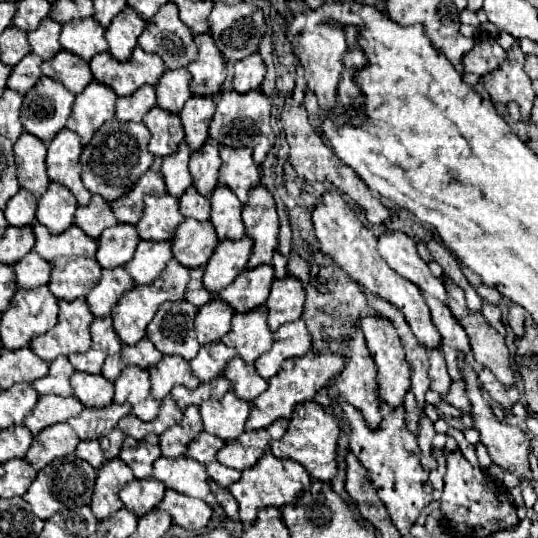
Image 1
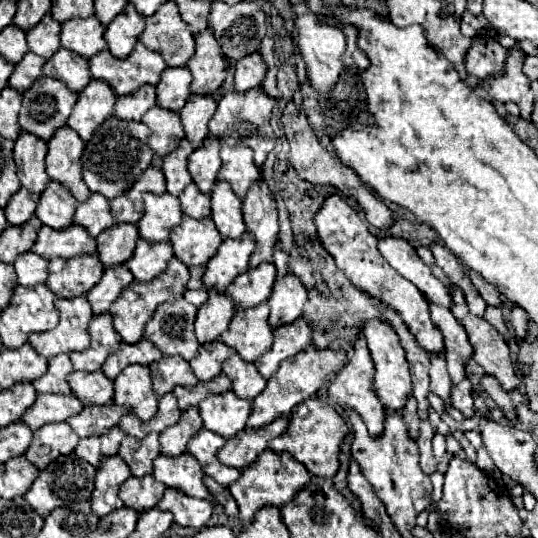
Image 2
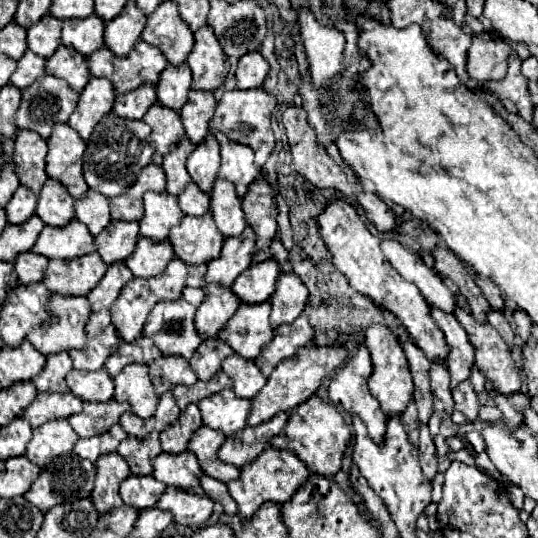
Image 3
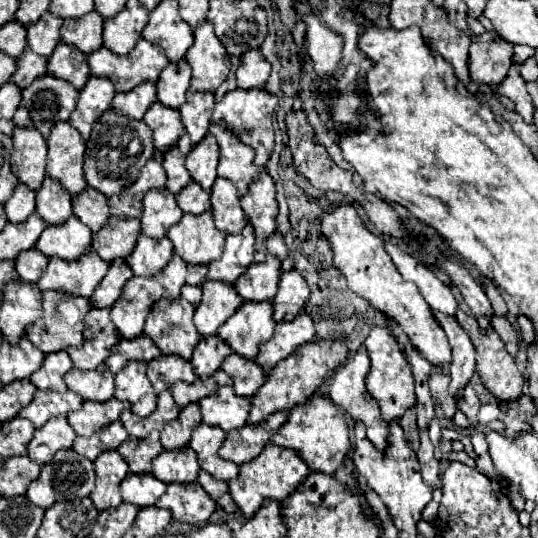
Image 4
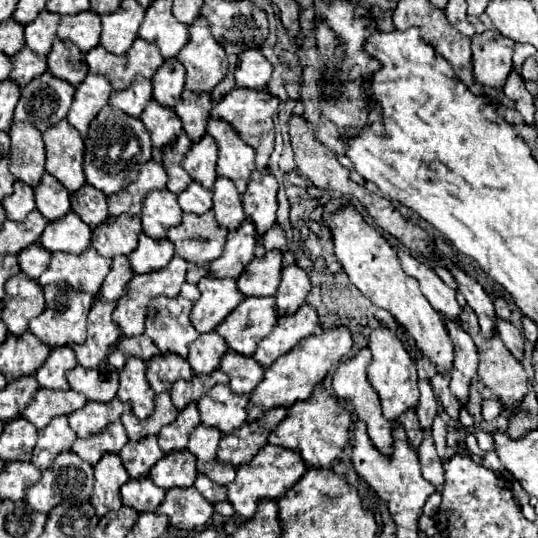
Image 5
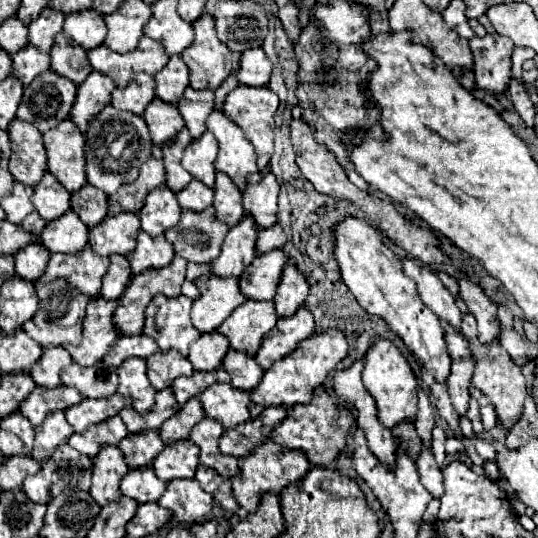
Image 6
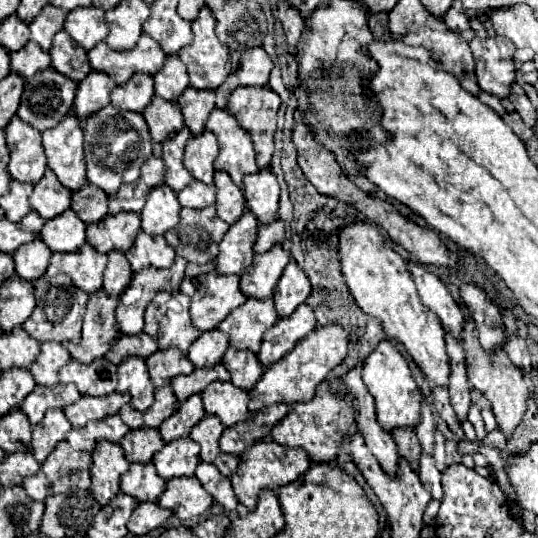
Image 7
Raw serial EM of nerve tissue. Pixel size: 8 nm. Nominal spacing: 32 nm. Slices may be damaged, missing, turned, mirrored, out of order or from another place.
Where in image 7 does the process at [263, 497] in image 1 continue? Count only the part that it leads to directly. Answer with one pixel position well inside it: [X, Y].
[266, 465]

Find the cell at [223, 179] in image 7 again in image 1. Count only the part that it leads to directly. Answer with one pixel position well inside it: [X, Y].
[227, 217]

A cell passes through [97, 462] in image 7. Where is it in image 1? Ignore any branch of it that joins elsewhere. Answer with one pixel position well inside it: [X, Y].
[116, 474]

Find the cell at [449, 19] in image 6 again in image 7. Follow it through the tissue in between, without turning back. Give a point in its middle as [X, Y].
[457, 21]

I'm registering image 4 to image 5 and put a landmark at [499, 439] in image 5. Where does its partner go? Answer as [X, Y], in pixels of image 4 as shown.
[496, 445]

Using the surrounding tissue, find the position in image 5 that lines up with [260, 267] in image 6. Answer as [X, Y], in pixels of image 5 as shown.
[260, 265]

